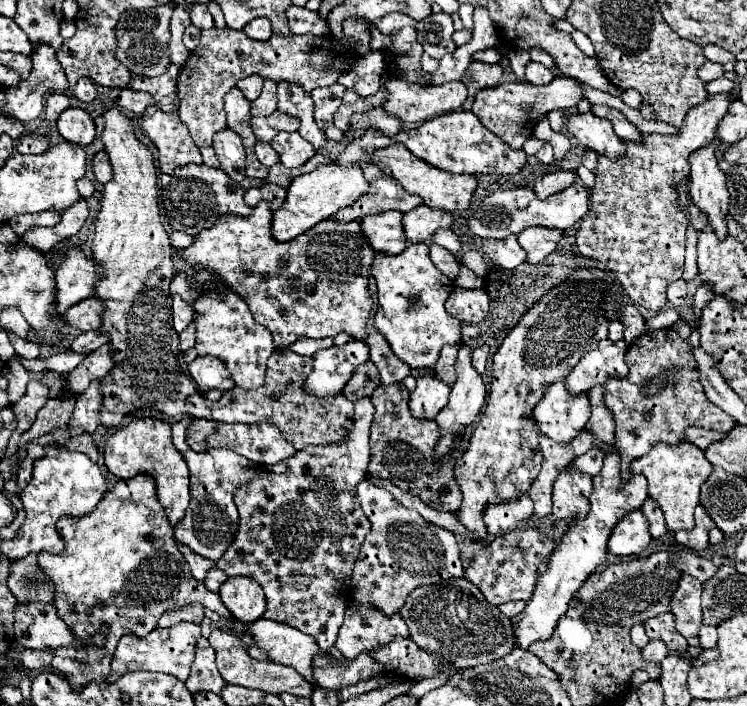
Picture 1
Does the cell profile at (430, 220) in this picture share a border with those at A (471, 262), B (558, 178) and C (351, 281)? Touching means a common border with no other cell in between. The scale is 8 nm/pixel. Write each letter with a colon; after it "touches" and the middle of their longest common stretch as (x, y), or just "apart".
A: apart
B: apart
C: apart

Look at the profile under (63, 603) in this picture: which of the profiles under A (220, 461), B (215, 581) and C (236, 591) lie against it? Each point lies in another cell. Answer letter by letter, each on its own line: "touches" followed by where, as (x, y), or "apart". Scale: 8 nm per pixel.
A: touches (173, 535)
B: touches (208, 588)
C: touches (226, 606)

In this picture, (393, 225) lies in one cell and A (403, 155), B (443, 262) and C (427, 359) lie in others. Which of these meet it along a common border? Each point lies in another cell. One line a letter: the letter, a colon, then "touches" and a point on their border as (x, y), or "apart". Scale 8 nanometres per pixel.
A: apart
B: apart
C: touches (394, 254)

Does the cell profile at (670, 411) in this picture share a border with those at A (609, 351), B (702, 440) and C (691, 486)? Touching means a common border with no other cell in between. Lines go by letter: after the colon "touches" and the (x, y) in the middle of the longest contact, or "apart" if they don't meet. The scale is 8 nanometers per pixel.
A: touches (626, 365)
B: touches (701, 428)
C: touches (650, 450)

